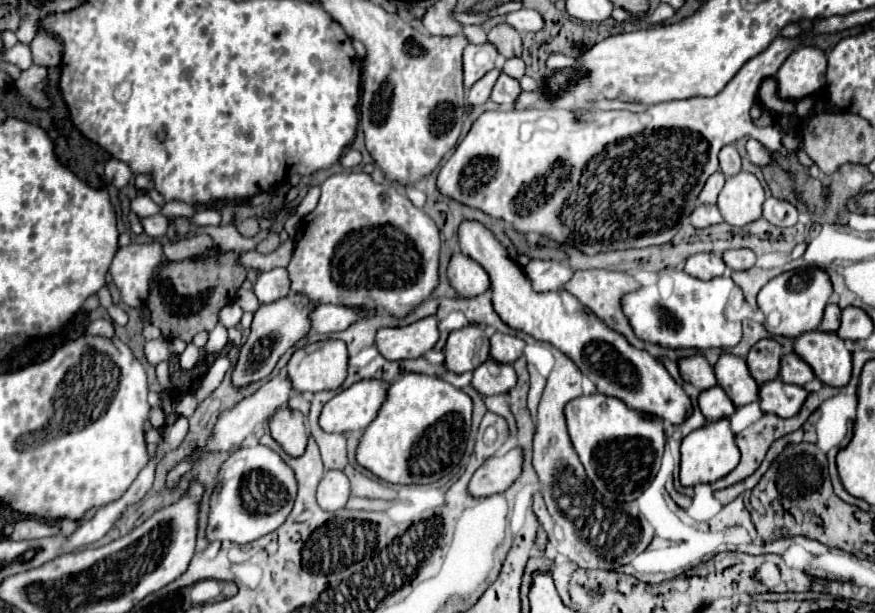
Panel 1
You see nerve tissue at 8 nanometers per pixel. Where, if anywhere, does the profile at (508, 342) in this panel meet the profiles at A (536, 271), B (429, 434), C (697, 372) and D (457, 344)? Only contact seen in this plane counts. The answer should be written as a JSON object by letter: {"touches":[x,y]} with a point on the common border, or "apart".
{"A":"apart","B":"apart","C":"apart","D":{"touches":[489,345]}}

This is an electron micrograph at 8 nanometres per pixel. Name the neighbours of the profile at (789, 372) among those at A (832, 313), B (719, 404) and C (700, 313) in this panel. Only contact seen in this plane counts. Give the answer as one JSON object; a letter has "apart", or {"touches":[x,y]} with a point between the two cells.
{"A":"apart","B":"apart","C":"apart"}

